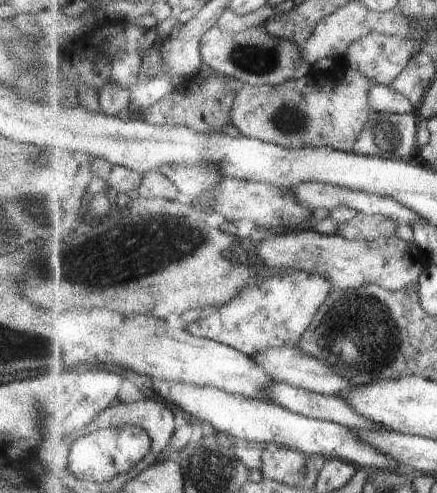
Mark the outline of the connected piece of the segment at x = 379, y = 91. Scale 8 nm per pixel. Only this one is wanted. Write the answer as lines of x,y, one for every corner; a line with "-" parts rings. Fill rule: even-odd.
387,84
373,86
369,97
375,113
413,114
417,112
417,107
406,95

